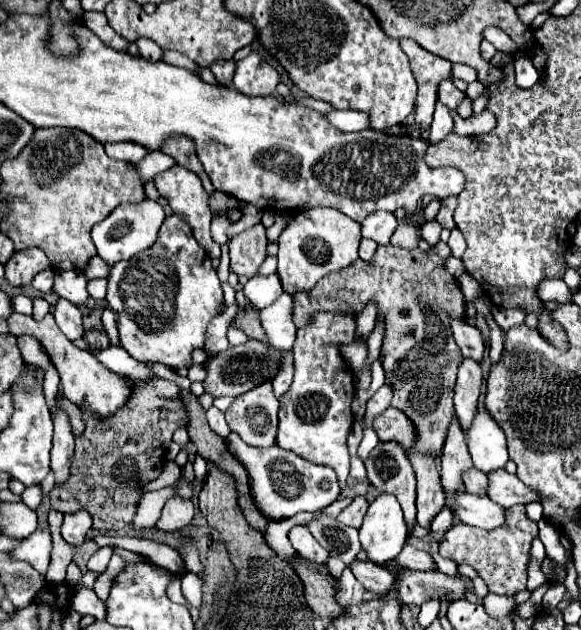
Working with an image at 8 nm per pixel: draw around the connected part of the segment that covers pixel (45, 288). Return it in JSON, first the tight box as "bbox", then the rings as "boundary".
{"bbox":[32,273,52,293],"boundary":[[[38,273],[32,281],[32,285],[42,291],[42,293],[50,293],[52,291],[52,275],[46,275],[46,273]]]}

